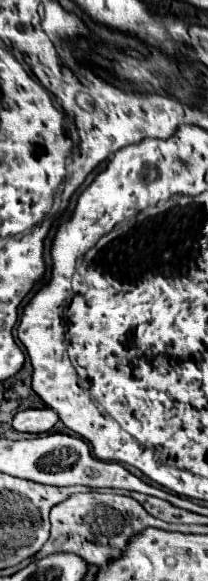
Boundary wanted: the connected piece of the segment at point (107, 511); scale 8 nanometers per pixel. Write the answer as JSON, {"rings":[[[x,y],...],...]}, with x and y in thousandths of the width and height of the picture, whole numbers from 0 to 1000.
{"rings":[[[466,845],[341,852],[322,862],[284,866],[245,880],[245,924],[178,952],[178,959],[226,959],[255,952],[370,952],[428,972],[514,972],[524,962],[572,959],[601,935],[697,907],[755,907],[793,914],[841,914],[841,904],[813,904],[774,893],[716,886],[688,869],[601,852],[505,852]]]}

